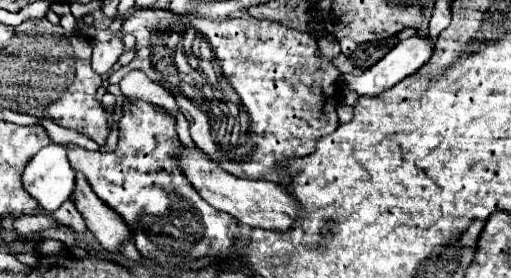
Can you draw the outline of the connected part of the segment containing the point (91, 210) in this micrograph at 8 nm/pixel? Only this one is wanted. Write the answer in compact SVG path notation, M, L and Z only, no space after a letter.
M81 172L75 174L73 202L85 218L87 228L95 234L95 238L101 242L105 250L117 252L119 244L131 238L131 232L127 232L127 224L123 224L123 220L119 220L119 214L111 212L111 208L107 208L107 204L103 204L99 196L91 192L87 178Z

